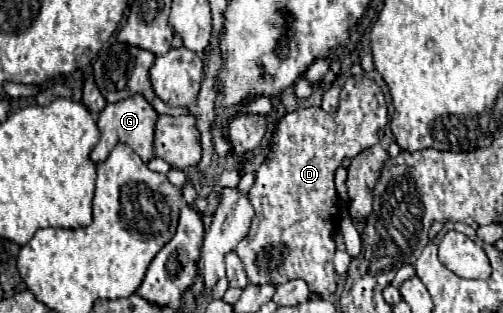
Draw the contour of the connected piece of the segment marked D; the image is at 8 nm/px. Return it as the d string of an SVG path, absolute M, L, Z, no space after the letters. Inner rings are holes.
M350 77L340 93L340 107L336 113L326 113L322 107L298 109L282 117L274 125L270 155L256 169L256 179L248 191L248 199L254 207L254 219L248 235L238 243L236 253L246 267L248 281L254 285L282 285L290 279L304 279L312 293L328 297L336 291L336 271L332 267L334 257L334 229L336 229L336 189L334 173L342 165L344 157L356 157L362 149L368 149L384 137L388 123L386 99L382 89L368 77Z

